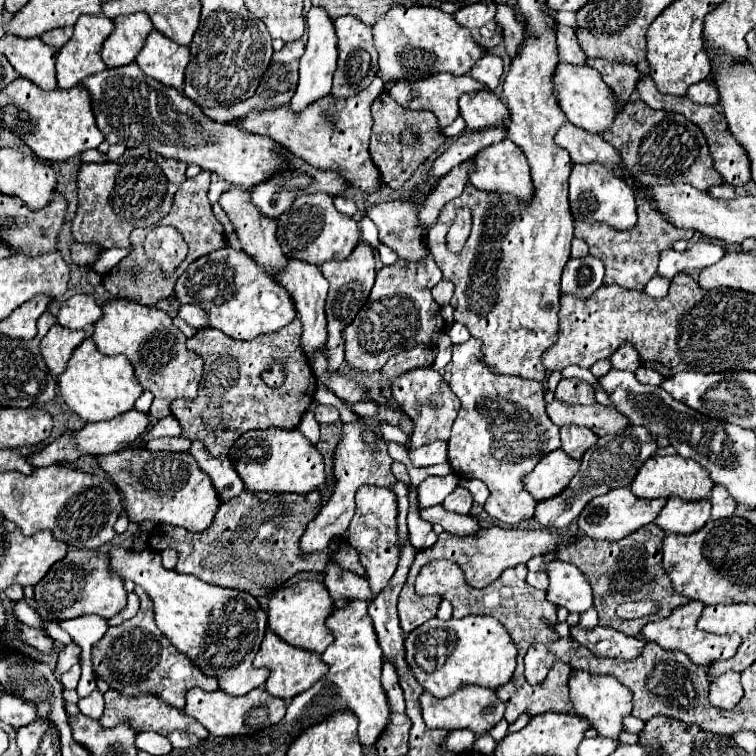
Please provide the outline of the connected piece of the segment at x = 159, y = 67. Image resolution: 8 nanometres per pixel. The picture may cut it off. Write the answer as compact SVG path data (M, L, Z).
M152 30L148 34L144 48L140 50L140 56L136 56L136 64L142 72L146 72L146 76L152 76L164 86L172 86L176 90L182 90L184 68L188 60L188 46L172 42L158 30Z

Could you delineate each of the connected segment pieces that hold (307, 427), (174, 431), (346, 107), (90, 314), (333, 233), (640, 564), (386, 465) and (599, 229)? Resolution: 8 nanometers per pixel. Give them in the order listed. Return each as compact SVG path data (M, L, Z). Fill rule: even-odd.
M306 412L302 422L298 424L298 430L312 442L316 444L318 442L318 436L320 436L320 424L314 420L314 412Z
M168 416L168 418L156 422L150 428L150 432L142 438L142 446L146 446L146 442L152 440L152 438L160 438L160 436L180 436L180 432L182 432L182 428L180 428L178 420L174 416Z
M374 78L372 84L344 100L338 100L334 96L324 96L324 100L312 102L302 112L294 112L290 104L278 106L274 110L266 112L252 112L244 118L234 120L238 128L244 128L252 134L264 134L274 138L278 144L282 144L286 150L302 158L304 162L340 172L342 176L348 176L352 180L352 188L362 192L376 192L380 190L380 174L376 172L376 166L372 164L368 142L370 142L370 128L372 128L372 116L370 106L376 100L378 94L382 94L384 82L382 78Z
M78 294L78 296L68 298L60 306L60 310L56 314L56 320L64 328L84 330L86 326L96 324L96 320L100 320L100 316L102 316L102 308L96 304L94 296Z
M300 194L294 198L292 206L280 216L278 244L286 256L294 256L298 260L322 266L326 260L344 260L354 250L354 244L360 240L360 230L354 218L336 210L334 200L328 194Z
M648 524L616 542L594 540L594 538L582 536L578 542L568 544L566 548L558 550L558 558L562 562L570 562L576 568L580 568L580 572L592 586L594 608L598 610L602 626L612 626L628 636L638 636L638 632L642 630L644 624L662 620L662 618L670 616L678 606L684 606L690 602L686 596L674 592L672 582L670 582L666 570L662 568L662 538L664 536L666 536L664 530L660 530L656 524ZM646 598L660 602L662 608L656 616L646 616L642 620L620 620L616 616L618 604L628 602L628 600L646 600Z
M380 402L378 404L376 416L356 416L356 418L358 418L356 422L344 424L342 436L340 436L336 452L334 452L334 490L332 490L332 496L322 506L320 516L316 516L316 520L312 520L312 524L308 524L308 528L306 528L306 532L304 532L302 540L300 540L302 552L306 552L306 554L310 554L314 550L324 550L334 538L340 538L348 530L350 520L352 520L354 510L356 510L354 496L356 496L356 490L360 486L370 484L370 486L386 486L386 488L390 488L390 486L396 484L396 478L390 472L390 466L392 466L394 460L388 456L388 440L382 438L380 424L392 424L392 426L402 428L406 434L412 434L412 430L414 430L412 428L412 420L406 416L406 412L402 412L400 408L394 408L388 402ZM364 426L370 426L374 430L374 434L378 436L378 442L374 446L368 446L362 440Z
M638 202L638 222L630 230L616 230L602 222L576 222L574 236L584 238L590 246L590 254L604 262L604 284L618 284L628 290L642 290L656 274L660 250L672 246L676 240L690 240L694 232L668 224L658 212L652 212L646 202Z

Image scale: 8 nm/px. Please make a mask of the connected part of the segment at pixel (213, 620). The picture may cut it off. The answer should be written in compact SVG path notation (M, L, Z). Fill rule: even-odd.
M114 548L110 552L110 568L122 580L132 580L150 594L154 602L156 626L206 676L216 678L220 690L232 696L242 696L258 686L264 686L270 672L268 668L254 668L252 660L266 632L266 612L254 596L248 592L206 584L194 576L178 574L176 570L166 570L160 554L150 548L138 554L132 550Z

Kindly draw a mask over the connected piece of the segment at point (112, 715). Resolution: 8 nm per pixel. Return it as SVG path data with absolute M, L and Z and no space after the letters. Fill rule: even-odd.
M108 690L104 694L106 698L106 710L100 718L100 722L106 726L106 728L112 728L124 720L130 720L132 728L138 728L138 732L144 732L144 730L152 730L152 732L158 732L162 736L166 736L168 732L172 730L184 730L184 732L190 732L190 734L196 734L200 740L206 740L208 738L208 730L204 726L200 726L194 718L186 716L182 710L176 710L172 708L170 704L166 704L164 700L160 700L156 694L140 694L140 696L134 696L134 698L126 698L126 696L120 696L116 690Z

